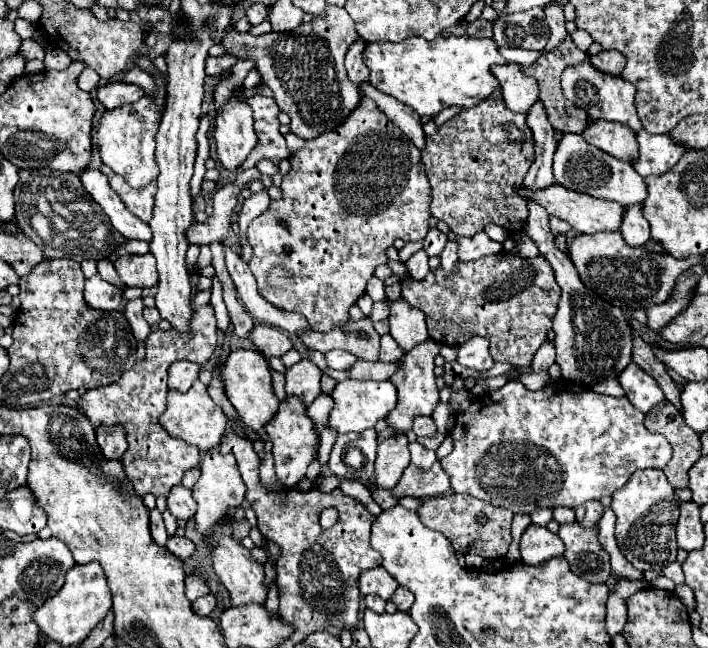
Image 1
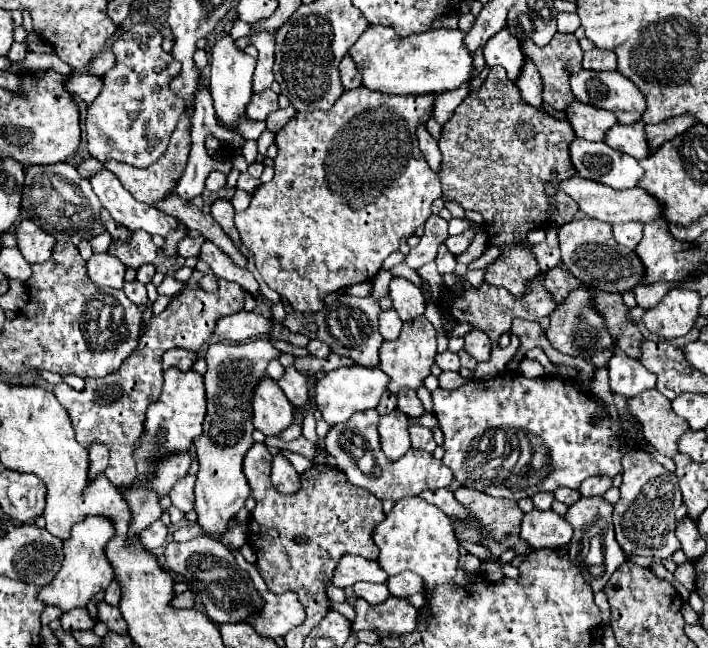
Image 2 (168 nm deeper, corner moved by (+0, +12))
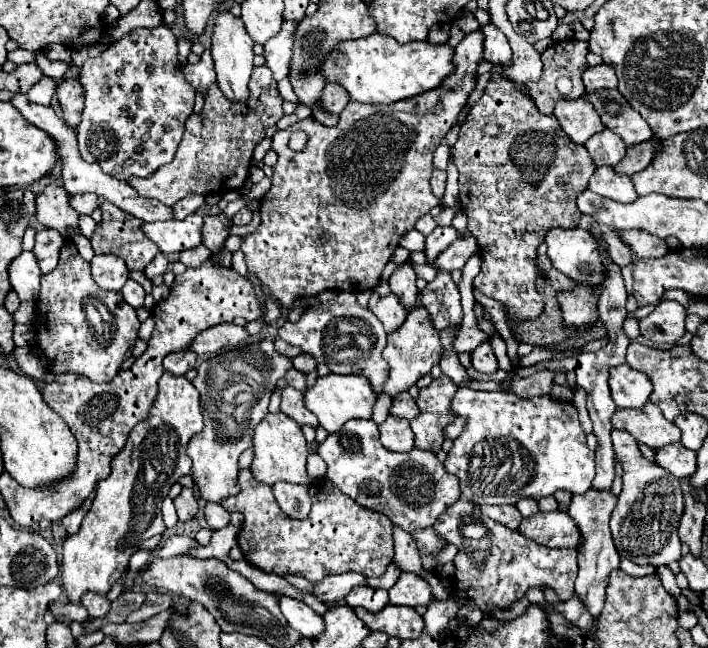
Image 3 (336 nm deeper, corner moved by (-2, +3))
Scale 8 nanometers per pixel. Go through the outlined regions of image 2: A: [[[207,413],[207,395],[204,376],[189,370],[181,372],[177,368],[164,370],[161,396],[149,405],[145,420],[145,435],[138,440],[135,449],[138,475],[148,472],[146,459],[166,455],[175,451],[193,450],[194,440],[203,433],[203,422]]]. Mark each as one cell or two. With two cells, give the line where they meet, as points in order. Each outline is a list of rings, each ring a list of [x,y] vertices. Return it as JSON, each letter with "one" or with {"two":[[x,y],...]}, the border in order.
{"A":"one"}

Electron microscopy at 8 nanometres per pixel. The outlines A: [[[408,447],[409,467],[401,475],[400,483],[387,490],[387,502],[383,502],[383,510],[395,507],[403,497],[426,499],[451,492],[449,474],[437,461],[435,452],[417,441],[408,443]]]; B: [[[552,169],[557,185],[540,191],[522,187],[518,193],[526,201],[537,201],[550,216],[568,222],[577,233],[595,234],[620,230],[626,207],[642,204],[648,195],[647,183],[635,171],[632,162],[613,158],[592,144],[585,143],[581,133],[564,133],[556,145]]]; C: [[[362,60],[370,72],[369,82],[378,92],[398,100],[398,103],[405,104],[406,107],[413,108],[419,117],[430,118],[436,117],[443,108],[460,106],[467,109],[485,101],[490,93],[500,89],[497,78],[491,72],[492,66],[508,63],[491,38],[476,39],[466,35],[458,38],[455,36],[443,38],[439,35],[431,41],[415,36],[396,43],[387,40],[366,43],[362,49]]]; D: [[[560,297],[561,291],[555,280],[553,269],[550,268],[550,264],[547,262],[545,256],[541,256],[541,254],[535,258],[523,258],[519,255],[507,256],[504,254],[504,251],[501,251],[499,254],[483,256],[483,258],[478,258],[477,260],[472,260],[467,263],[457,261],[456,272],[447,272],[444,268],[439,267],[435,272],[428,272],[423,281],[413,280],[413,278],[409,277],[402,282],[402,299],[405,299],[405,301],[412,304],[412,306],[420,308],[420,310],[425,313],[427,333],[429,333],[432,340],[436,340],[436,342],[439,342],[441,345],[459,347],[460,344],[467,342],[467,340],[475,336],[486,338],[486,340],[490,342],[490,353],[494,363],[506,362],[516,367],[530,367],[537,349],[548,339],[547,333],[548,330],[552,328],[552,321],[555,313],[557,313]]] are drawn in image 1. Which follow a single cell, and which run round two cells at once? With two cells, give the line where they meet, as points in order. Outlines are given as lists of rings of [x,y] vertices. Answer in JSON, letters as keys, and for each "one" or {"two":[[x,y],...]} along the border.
{"A":{"two":[[436,461],[427,468],[410,463]]},"B":{"two":[[558,184],[596,197],[613,199],[625,207]]},"C":"one","D":"one"}

